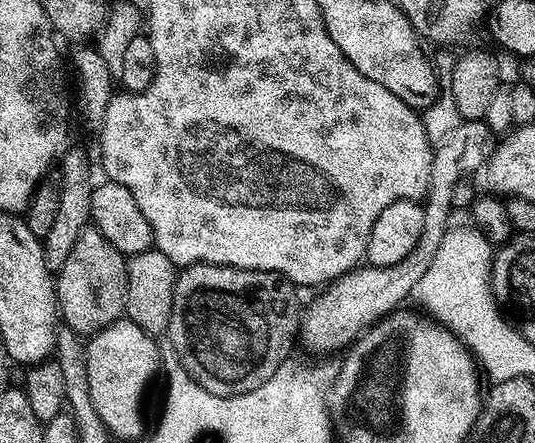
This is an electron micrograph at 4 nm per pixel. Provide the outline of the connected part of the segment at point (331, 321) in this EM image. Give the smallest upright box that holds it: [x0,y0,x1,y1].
[299,118,499,354]

